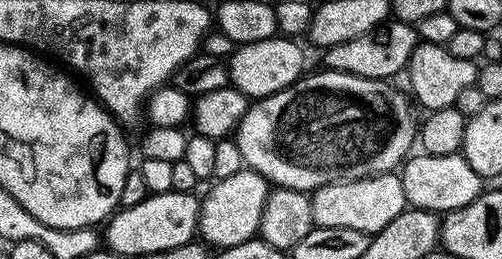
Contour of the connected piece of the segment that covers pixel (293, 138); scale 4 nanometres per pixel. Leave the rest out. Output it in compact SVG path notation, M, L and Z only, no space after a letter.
M335 71L323 72L316 73L313 77L311 75L305 75L295 85L290 86L289 89L284 89L281 93L275 93L272 97L257 100L249 108L246 119L242 119L242 123L235 131L234 142L236 141L236 149L240 152L241 159L244 160L243 164L251 169L252 172L265 177L269 186L293 189L299 193L311 195L322 187L337 185L340 181L361 181L362 179L370 179L371 177L381 177L387 173L396 173L403 166L404 162L413 156L414 150L417 148L418 117L416 121L415 115L412 114L413 106L410 104L409 98L407 96L404 98L395 89L395 84L386 81L375 81L374 79L362 79L358 75L350 75L349 73L337 73Z

